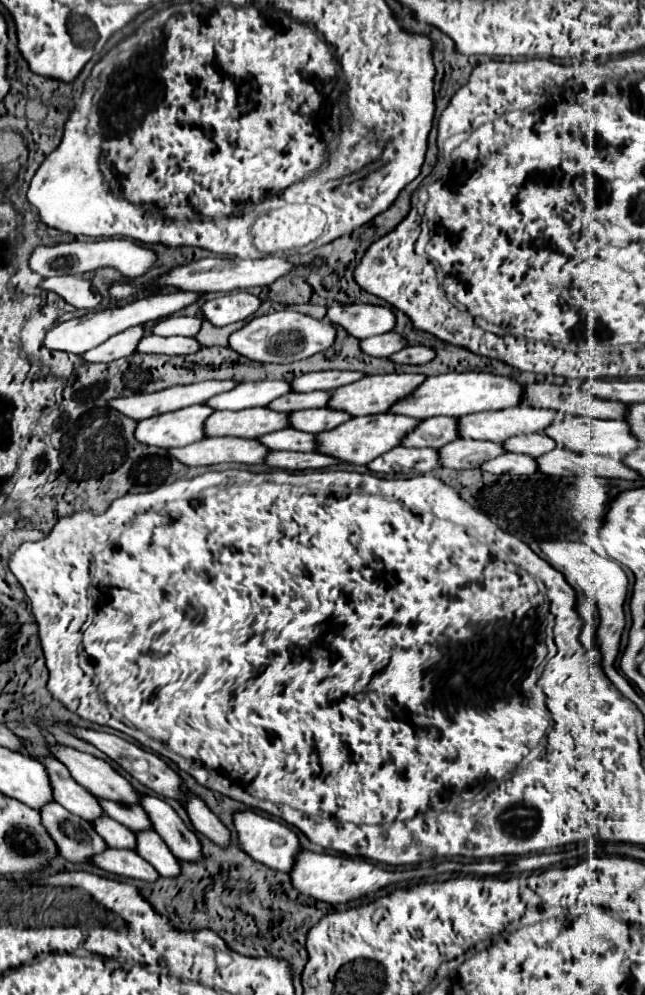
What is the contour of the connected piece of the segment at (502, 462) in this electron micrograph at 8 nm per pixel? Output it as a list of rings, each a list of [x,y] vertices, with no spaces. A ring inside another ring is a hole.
[[[505,454],[505,456],[499,456],[495,460],[489,460],[481,466],[481,470],[485,472],[491,472],[491,474],[533,474],[537,472],[537,460],[533,456],[527,456],[527,454]]]

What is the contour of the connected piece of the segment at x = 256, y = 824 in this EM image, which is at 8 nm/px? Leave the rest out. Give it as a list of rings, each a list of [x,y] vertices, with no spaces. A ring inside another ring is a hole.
[[[251,810],[235,814],[233,822],[235,822],[235,830],[237,830],[237,836],[239,836],[241,848],[251,858],[255,858],[257,862],[261,862],[261,864],[265,864],[273,870],[279,870],[279,872],[291,872],[293,870],[295,858],[301,852],[301,844],[299,844],[299,838],[295,836],[295,832],[289,826],[279,824],[277,820],[271,820],[267,816],[255,814]]]

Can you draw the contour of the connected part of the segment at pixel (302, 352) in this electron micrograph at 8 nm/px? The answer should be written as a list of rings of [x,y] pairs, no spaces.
[[[283,310],[283,312],[265,314],[265,316],[255,316],[241,330],[231,334],[229,346],[235,352],[239,352],[239,354],[243,354],[255,362],[287,364],[287,362],[303,360],[303,358],[309,358],[317,352],[327,350],[335,342],[335,336],[337,336],[337,330],[327,320],[315,320],[307,314]]]

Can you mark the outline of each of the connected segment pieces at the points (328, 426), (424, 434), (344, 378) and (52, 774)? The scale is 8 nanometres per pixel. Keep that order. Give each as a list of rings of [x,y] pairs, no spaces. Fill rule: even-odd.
[[[309,408],[309,410],[299,410],[293,412],[293,420],[291,426],[303,432],[325,432],[325,430],[333,430],[337,426],[341,426],[343,422],[347,422],[351,416],[347,412],[339,412],[333,408]]]
[[[433,416],[421,422],[419,428],[409,434],[409,440],[405,440],[403,446],[431,446],[431,448],[443,448],[445,444],[459,440],[459,418],[453,416]]]
[[[327,370],[327,372],[309,372],[293,380],[293,392],[311,392],[311,390],[335,390],[345,384],[361,380],[365,374],[349,370]]]
[[[39,758],[45,768],[49,768],[49,778],[53,780],[53,792],[57,796],[57,804],[61,804],[63,808],[67,808],[69,812],[85,818],[85,820],[97,820],[101,818],[105,812],[99,804],[99,798],[93,796],[89,790],[85,790],[81,784],[77,784],[69,770],[65,768],[65,764],[61,764],[55,758]]]

